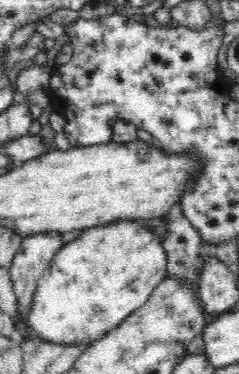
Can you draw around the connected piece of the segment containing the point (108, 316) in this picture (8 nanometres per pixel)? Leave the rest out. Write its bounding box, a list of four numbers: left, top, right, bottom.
[28,220,167,348]

